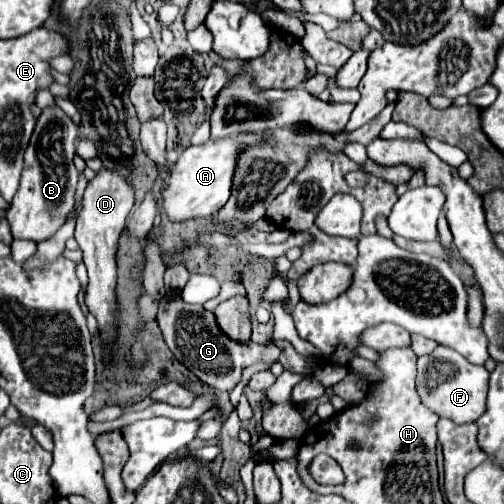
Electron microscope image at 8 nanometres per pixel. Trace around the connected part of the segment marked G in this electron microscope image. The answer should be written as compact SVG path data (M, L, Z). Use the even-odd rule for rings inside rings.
M164 297L160 301L160 311L158 311L158 327L164 335L164 341L168 345L168 349L174 353L174 357L186 365L200 381L204 381L206 385L220 389L220 391L232 391L242 377L242 371L254 363L276 363L280 357L280 347L274 343L236 343L232 339L228 339L214 321L214 315L210 311L204 311L202 305L190 305L180 301L178 297Z

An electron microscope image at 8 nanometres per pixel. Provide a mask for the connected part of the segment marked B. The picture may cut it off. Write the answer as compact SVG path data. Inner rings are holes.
M60 107L44 109L36 121L30 145L24 155L24 171L20 189L14 195L6 221L14 239L30 239L34 243L50 239L68 219L74 209L74 195L78 183L78 169L74 167L74 139L78 127L64 115Z

